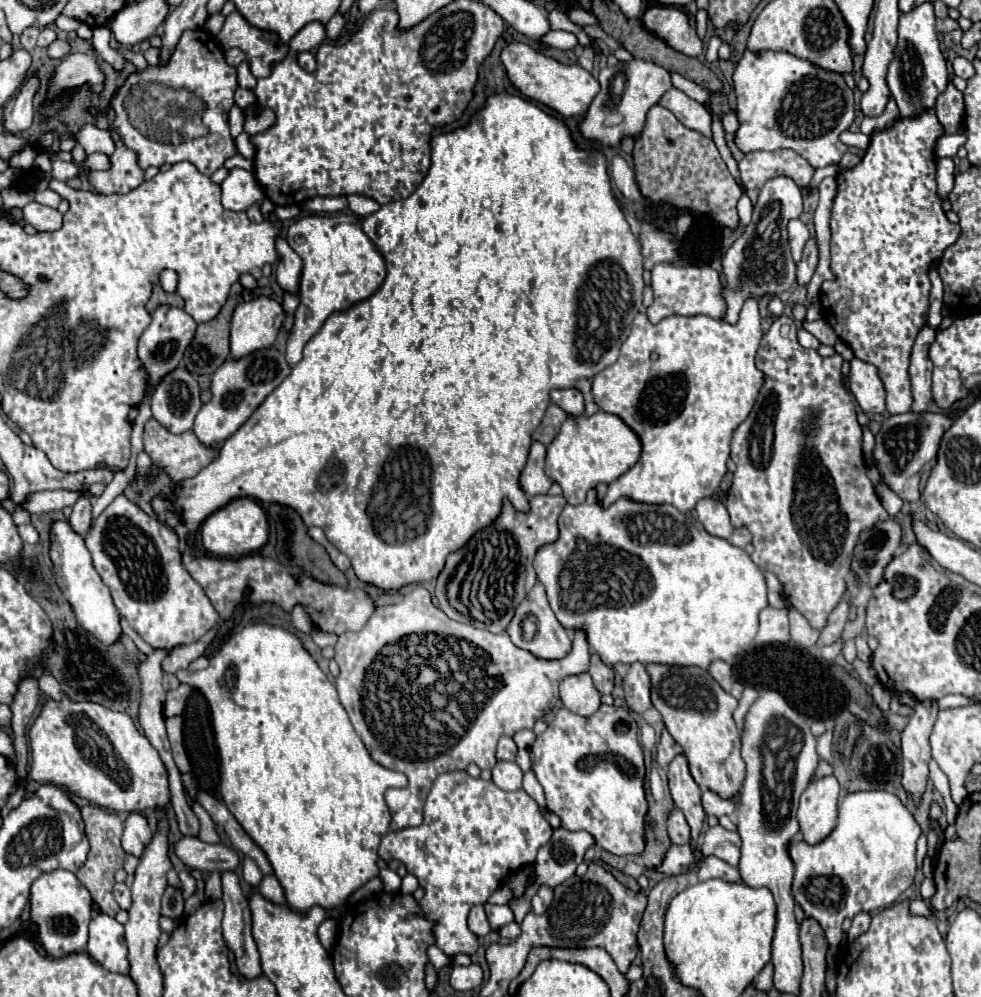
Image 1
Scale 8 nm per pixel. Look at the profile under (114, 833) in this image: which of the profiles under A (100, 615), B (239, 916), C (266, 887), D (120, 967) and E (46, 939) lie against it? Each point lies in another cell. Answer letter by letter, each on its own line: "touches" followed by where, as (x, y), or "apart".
A: apart
B: apart
C: apart
D: touches (106, 914)
E: touches (86, 889)

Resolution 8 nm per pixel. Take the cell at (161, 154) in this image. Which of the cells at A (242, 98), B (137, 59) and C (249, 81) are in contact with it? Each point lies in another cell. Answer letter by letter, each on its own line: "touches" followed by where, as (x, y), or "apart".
A: touches (233, 95)
B: touches (147, 62)
C: touches (236, 77)

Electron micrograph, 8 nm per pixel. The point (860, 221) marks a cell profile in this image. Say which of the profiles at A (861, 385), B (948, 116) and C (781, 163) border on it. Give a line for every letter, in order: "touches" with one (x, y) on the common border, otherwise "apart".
A: touches (878, 377)
B: touches (938, 120)
C: apart

